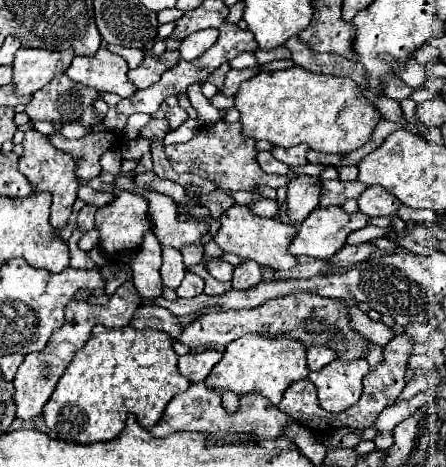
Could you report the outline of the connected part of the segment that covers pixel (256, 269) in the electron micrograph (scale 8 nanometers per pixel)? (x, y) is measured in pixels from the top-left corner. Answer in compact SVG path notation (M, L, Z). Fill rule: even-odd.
M244 260L244 264L234 270L232 288L234 290L250 290L252 286L256 286L260 282L260 278L262 278L262 268L252 260Z

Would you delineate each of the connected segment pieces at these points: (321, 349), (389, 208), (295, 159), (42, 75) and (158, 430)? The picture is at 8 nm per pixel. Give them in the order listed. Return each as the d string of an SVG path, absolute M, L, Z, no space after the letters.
M312 346L306 350L306 360L308 360L308 370L316 372L330 364L336 358L336 352L330 350L328 346Z
M368 186L358 198L358 208L368 216L396 216L400 202L382 186Z
M298 144L298 146L292 146L292 148L282 148L282 146L274 146L272 148L272 156L288 166L302 166L302 164L308 164L306 160L306 150L308 146L304 144Z
M20 48L14 58L14 84L18 94L34 94L46 86L54 76L68 70L74 54L72 50L50 52L40 48Z
M204 382L192 384L186 392L174 396L160 422L156 426L150 428L152 436L168 436L174 432L204 432L210 436L222 436L222 434L246 434L252 436L256 440L268 440L268 438L278 438L282 434L282 430L288 426L290 416L280 412L276 406L272 406L266 398L262 398L260 394L246 394L240 398L240 412L236 414L228 414L222 408L220 395L210 388L206 388Z

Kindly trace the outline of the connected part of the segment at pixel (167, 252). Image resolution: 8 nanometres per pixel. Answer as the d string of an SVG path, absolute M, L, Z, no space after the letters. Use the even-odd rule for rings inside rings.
M162 246L162 268L160 268L160 274L162 274L162 282L164 286L168 288L174 288L182 282L186 270L184 270L184 264L182 264L182 256L176 248L170 248L170 246Z

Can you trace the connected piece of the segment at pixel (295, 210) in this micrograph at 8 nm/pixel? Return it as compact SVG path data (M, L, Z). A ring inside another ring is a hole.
M296 176L288 182L288 218L302 222L320 200L320 178L318 176Z

